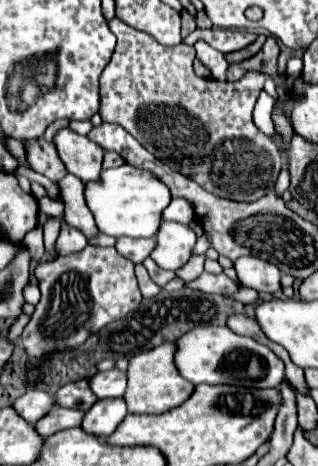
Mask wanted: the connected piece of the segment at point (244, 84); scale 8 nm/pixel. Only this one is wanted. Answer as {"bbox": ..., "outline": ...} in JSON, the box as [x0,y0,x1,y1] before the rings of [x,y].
{"bbox":[99,18,283,202],"outline":[[[117,18],[109,20],[109,28],[117,36],[117,46],[111,56],[111,62],[105,66],[99,80],[99,114],[103,122],[115,122],[123,126],[131,136],[139,140],[143,148],[155,154],[163,164],[195,180],[205,190],[219,194],[221,198],[235,202],[253,202],[271,192],[283,166],[281,154],[271,142],[271,138],[255,126],[251,116],[255,100],[267,76],[249,72],[239,82],[219,82],[215,78],[201,78],[193,70],[193,46],[181,42],[173,48],[165,48],[157,44],[149,34],[137,32]]]}

